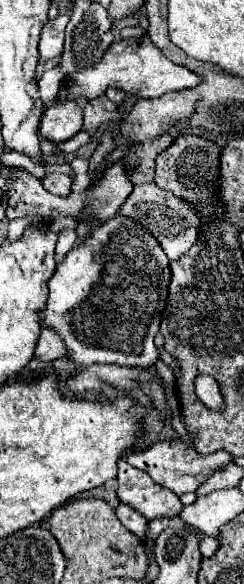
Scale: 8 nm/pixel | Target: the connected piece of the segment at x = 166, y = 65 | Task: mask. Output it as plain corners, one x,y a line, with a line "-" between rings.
142,36
142,38
128,38
128,40
114,42
106,50
106,54
100,58
98,64
74,74
68,80
68,88
64,86
58,94
58,98
60,100
64,100
64,98
90,100
90,98
104,94
106,88
110,88
110,86
114,86
126,94
138,94
140,98
156,98
166,92
192,88
198,84
200,84
200,74
192,74
188,68
178,66
172,60
164,58
164,54
160,54
160,48
152,40
148,36

